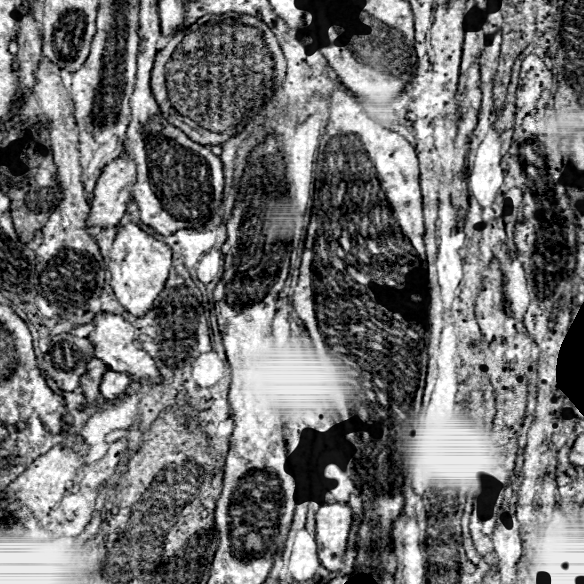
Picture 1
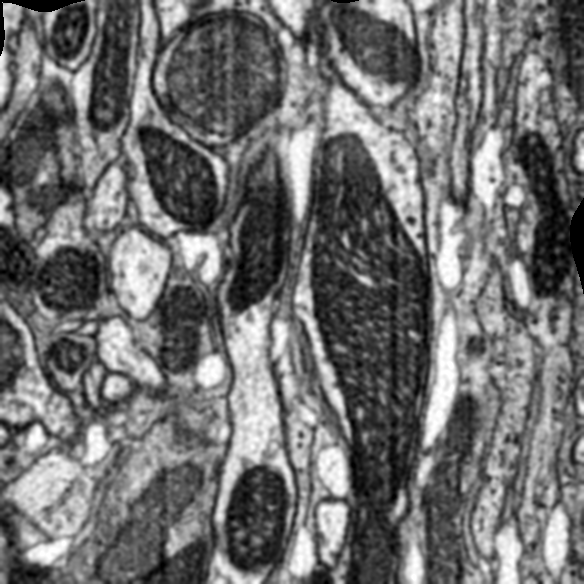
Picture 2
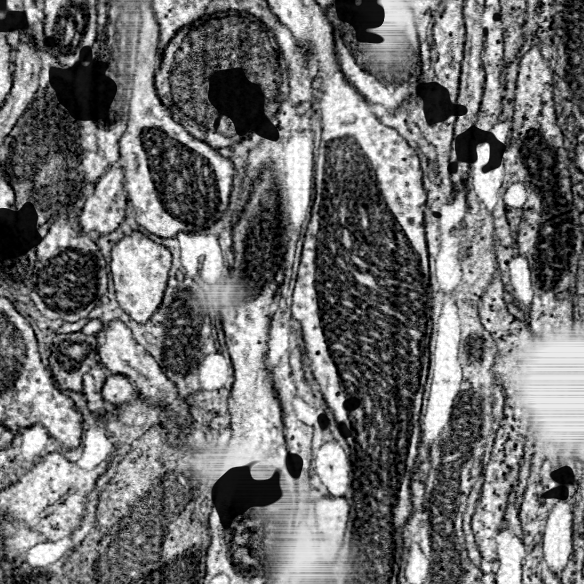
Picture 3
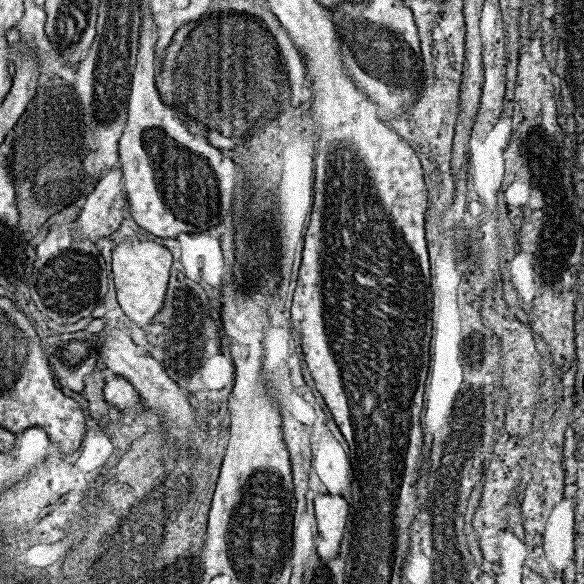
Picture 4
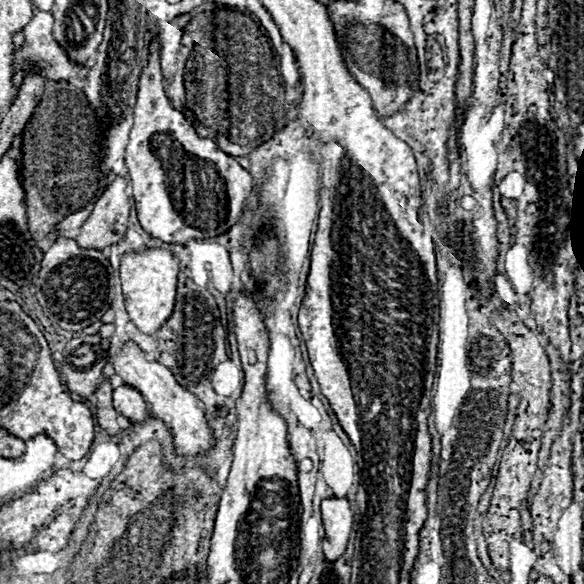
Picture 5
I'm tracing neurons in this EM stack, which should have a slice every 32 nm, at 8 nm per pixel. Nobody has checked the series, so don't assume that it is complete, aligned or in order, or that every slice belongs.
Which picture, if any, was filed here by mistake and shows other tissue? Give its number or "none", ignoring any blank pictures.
none

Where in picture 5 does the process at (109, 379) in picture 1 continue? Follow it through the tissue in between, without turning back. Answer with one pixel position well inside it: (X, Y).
(128, 401)

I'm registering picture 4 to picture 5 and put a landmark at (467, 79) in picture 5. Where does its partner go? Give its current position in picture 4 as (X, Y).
(474, 84)

